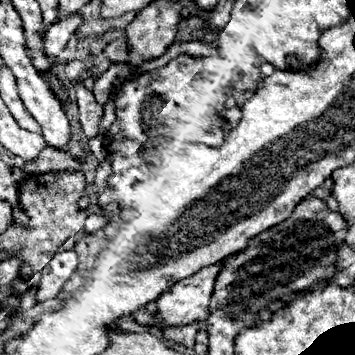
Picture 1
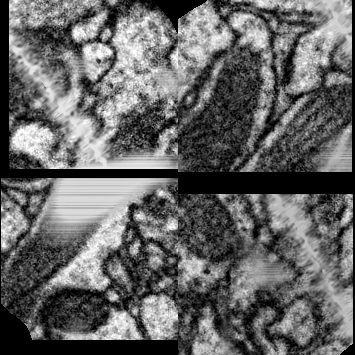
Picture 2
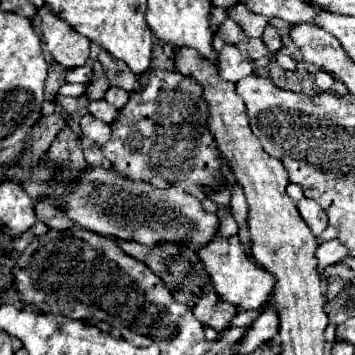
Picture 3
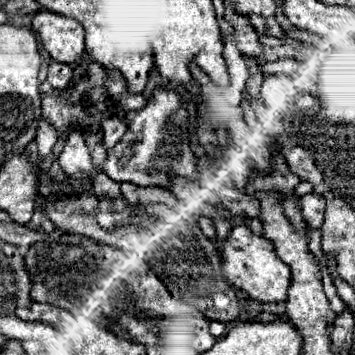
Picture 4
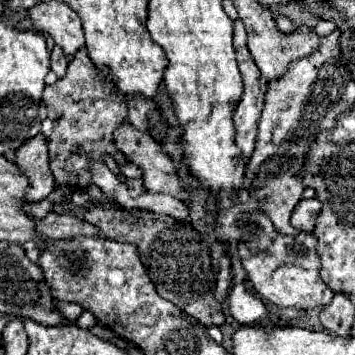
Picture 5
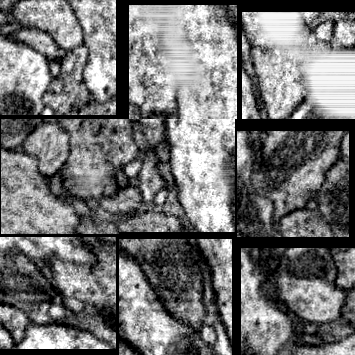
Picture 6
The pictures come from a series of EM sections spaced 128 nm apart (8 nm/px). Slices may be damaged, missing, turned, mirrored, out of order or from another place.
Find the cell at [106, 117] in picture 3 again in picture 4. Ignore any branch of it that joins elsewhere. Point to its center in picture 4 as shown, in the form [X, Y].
[115, 129]

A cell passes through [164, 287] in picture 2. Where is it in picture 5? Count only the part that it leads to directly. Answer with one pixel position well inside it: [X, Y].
[59, 61]

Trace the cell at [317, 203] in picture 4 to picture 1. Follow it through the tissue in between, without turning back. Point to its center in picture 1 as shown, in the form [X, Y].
[63, 266]

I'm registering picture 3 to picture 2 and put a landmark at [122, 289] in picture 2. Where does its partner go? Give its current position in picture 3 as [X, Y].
[57, 101]

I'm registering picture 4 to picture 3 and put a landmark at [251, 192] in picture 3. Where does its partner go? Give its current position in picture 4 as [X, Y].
[255, 188]

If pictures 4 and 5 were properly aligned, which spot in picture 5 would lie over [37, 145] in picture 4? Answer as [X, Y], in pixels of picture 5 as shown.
[41, 141]

